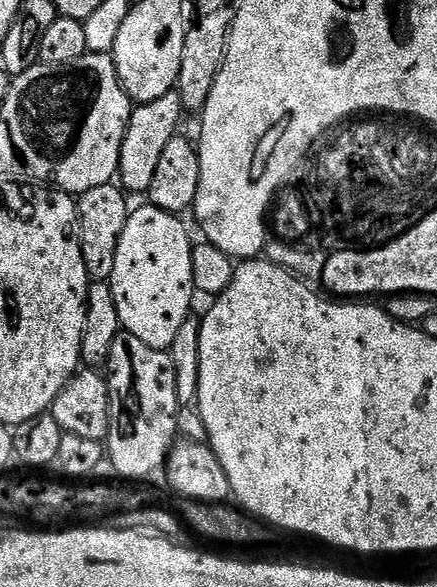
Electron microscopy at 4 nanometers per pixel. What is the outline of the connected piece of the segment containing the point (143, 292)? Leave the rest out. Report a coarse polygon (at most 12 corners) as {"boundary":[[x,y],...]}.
{"boundary":[[128,214],[109,280],[122,330],[158,351],[192,314],[193,240]]}

